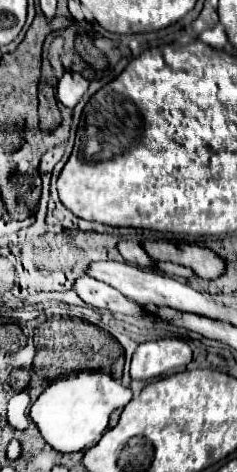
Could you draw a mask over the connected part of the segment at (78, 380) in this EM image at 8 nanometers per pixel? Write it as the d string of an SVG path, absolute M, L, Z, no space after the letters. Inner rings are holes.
M77 371L65 377L53 379L37 401L31 405L31 419L37 425L45 443L49 443L59 453L85 451L101 439L109 425L109 417L115 409L125 407L133 397L131 389L115 381L111 375L101 371Z

